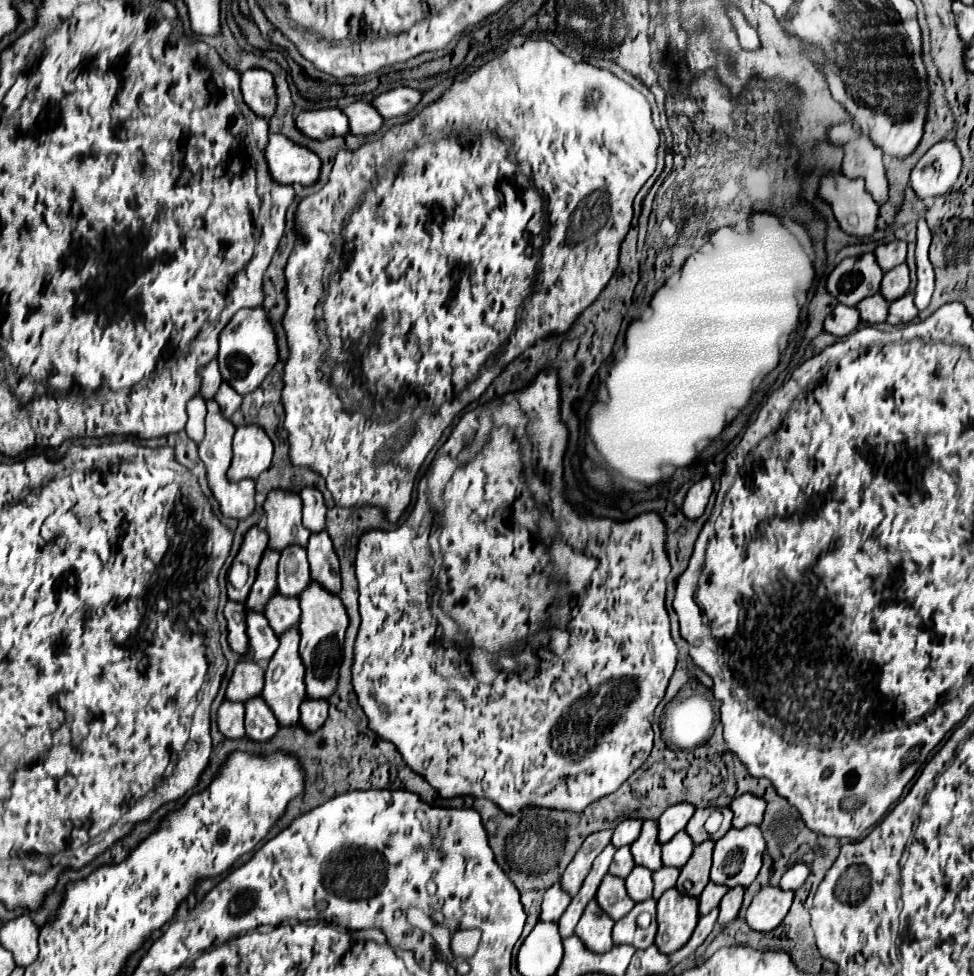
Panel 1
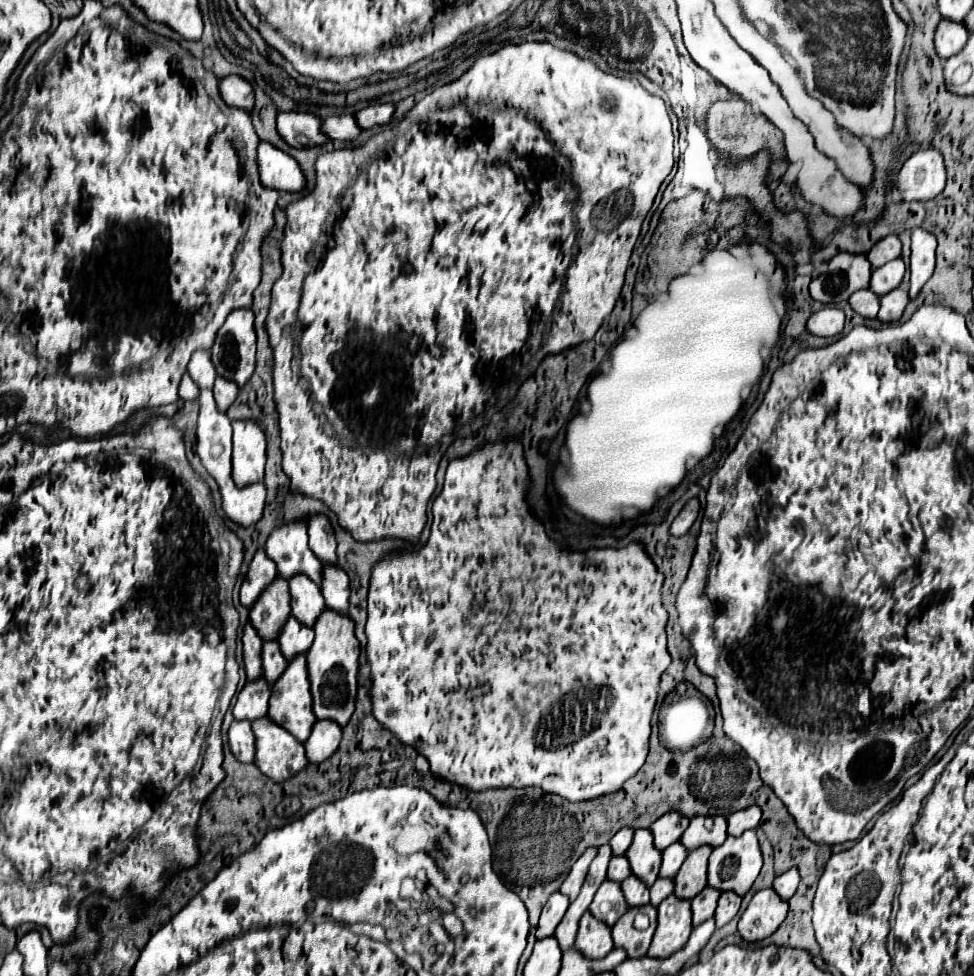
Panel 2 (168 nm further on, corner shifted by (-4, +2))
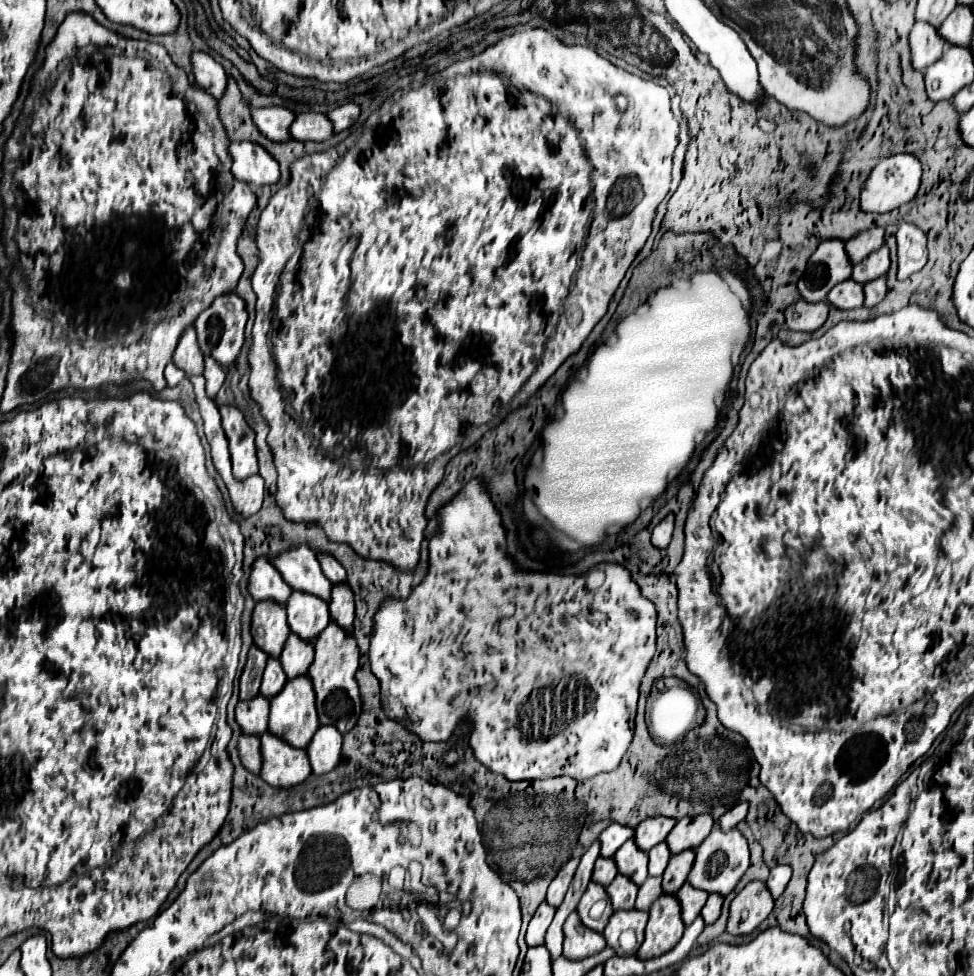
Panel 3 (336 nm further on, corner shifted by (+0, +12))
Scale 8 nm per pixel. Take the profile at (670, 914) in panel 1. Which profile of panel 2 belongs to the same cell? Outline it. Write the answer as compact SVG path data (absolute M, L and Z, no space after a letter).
M673 894L657 906L657 912L659 924L647 954L653 958L667 958L669 954L681 950L681 946L685 946L685 942L689 940L689 934L693 930L693 914L689 914L689 900L681 900Z

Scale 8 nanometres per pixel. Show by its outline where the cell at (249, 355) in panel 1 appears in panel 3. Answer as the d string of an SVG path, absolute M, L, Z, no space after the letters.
M227 292L217 296L209 308L205 308L197 320L195 320L195 330L197 330L197 340L199 340L199 348L203 354L213 356L221 366L229 366L231 362L235 362L241 346L243 346L243 332L245 332L245 322L247 322L247 310L245 310L245 302L235 294L235 292Z

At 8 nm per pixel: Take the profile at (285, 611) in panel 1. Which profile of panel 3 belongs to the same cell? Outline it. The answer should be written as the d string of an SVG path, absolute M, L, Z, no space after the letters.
M291 634L287 638L279 662L287 674L287 680L293 680L293 676L305 676L309 664L313 662L313 646L309 642L303 642L295 634Z

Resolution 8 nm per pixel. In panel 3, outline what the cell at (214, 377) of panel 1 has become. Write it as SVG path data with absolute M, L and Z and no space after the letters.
M193 326L185 328L185 332L181 334L177 348L173 352L173 362L179 368L183 368L187 376L203 374L203 354L197 346L197 336L193 332Z

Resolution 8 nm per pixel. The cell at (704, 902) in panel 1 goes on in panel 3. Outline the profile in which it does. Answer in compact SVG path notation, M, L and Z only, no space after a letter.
M689 882L675 894L675 898L679 900L681 904L681 918L683 918L683 924L689 926L701 912L703 904L707 902L707 896L703 890L697 890L693 888Z

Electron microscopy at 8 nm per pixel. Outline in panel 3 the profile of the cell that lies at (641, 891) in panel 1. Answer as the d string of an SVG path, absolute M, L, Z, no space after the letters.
M617 874L615 880L605 888L613 910L631 910L635 906L635 896L637 896L637 886L627 878Z

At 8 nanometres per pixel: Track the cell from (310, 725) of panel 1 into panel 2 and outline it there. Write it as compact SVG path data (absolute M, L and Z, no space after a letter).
M317 720L309 734L309 740L303 744L307 750L309 762L323 762L327 760L339 746L341 740L341 726L337 722Z

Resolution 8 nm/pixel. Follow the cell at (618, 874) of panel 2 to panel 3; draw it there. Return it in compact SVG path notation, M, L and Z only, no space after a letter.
M599 858L595 862L593 876L591 876L593 882L597 882L601 886L609 886L615 876L617 876L617 866L615 866L615 862L611 858Z

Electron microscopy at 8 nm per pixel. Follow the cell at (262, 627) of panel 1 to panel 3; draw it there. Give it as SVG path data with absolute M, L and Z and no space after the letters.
M269 658L265 674L263 674L263 684L261 684L261 696L265 696L267 700L271 700L275 696L275 692L281 692L281 688L285 686L287 676L279 664L279 660Z

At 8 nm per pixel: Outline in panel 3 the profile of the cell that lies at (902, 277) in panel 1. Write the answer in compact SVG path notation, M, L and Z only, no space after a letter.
M881 246L877 252L873 252L873 256L867 256L863 262L853 266L851 278L859 284L865 284L887 274L887 270L889 270L889 248Z

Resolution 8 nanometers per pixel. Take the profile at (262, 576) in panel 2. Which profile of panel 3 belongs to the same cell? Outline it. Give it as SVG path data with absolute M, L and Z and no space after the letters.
M257 558L249 576L249 594L253 596L255 602L263 600L273 600L277 604L287 604L291 596L289 584L281 580L281 574L277 568L267 560L267 558Z

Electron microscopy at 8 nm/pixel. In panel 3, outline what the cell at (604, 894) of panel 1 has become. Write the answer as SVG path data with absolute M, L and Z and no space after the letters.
M589 882L589 886L587 886L585 894L581 896L581 900L579 900L579 904L577 904L577 914L579 914L581 922L583 922L587 928L591 928L591 930L597 930L597 932L603 932L603 928L607 926L607 920L609 920L609 916L613 914L613 908L605 908L603 916L601 916L601 918L597 918L597 920L589 916L589 910L591 910L591 906L593 906L595 902L599 902L599 900L605 900L605 898L607 898L607 892L605 892L605 888L603 888L601 884Z

